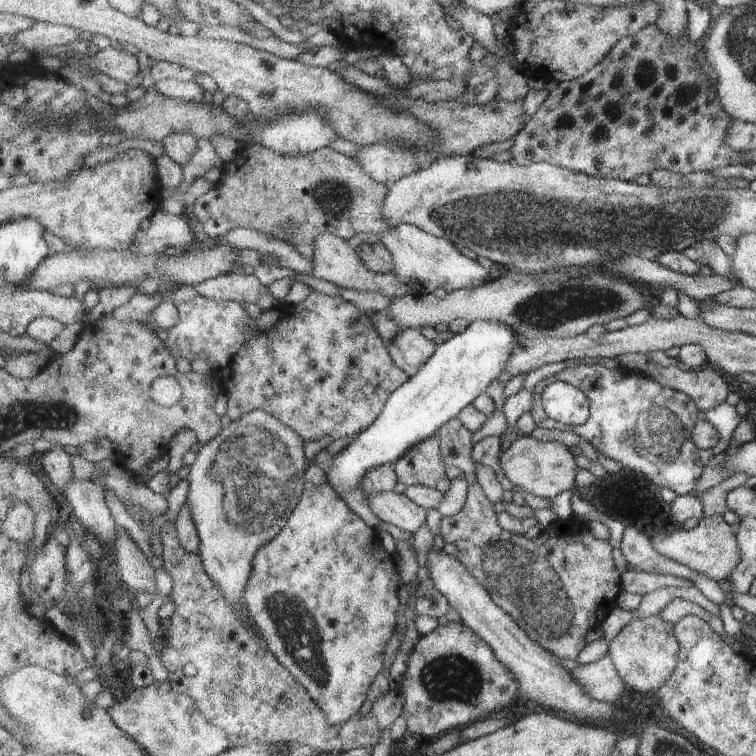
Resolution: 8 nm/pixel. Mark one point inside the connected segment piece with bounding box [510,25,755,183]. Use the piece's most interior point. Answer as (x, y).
(650, 105)

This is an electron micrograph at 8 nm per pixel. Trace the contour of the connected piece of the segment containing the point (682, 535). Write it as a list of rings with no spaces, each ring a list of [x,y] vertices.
[[[723,516],[702,518],[693,530],[680,529],[669,533],[655,533],[650,540],[654,550],[662,556],[671,558],[692,570],[696,570],[696,572],[704,574],[714,582],[727,580],[730,573],[741,561],[735,528],[728,525]]]

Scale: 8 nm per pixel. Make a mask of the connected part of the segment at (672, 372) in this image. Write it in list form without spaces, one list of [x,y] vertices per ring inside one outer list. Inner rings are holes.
[[[650,362],[642,371],[661,385],[687,394],[698,410],[705,413],[726,401],[730,393],[722,375],[711,370],[708,364],[701,370],[684,372],[679,367],[663,367]]]

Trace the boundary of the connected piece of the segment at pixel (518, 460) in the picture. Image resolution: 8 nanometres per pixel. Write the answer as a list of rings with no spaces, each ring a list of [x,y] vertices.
[[[521,435],[515,442],[507,444],[500,456],[507,478],[518,489],[525,489],[534,495],[553,498],[571,490],[577,491],[576,476],[578,476],[578,462],[572,450],[561,441],[538,441],[534,436]]]

